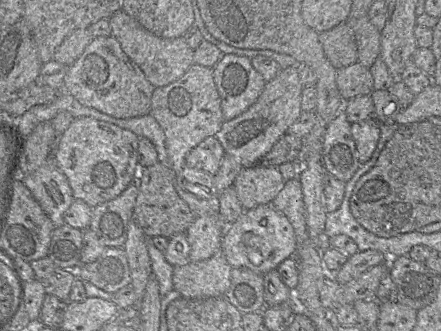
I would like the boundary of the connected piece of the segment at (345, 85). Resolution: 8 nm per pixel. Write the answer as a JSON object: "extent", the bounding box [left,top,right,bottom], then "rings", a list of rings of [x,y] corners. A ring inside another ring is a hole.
{"extent":[336,62,373,102],"rings":[[[359,62],[337,70],[336,84],[344,102],[373,91],[373,78],[370,69]]]}

